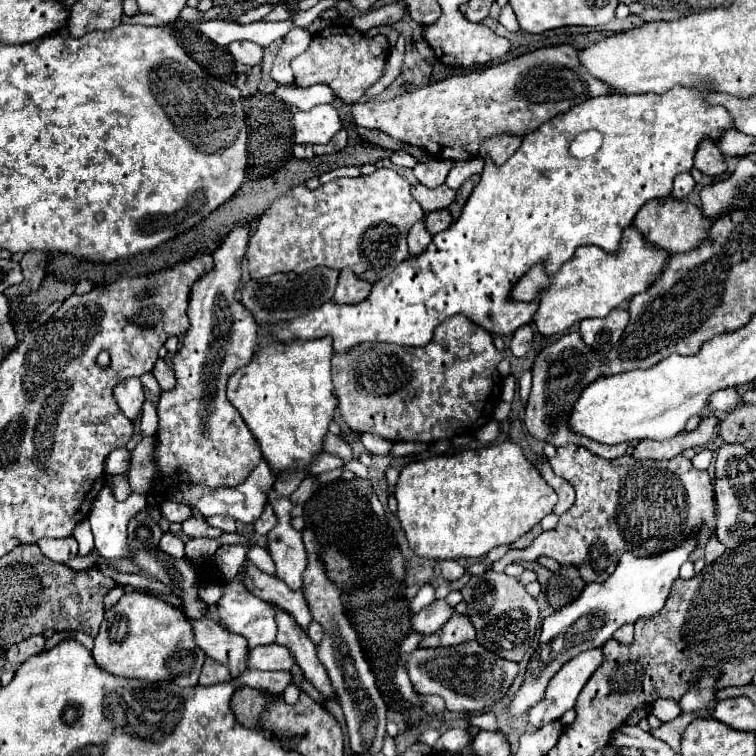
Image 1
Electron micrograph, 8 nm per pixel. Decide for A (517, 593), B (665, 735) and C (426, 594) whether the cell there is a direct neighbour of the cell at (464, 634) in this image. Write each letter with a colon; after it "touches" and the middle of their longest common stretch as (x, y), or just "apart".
A: touches (472, 625)
B: apart
C: apart

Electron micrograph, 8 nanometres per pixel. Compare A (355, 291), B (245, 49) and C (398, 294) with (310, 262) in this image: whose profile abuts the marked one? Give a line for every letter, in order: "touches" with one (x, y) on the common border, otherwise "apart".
A: touches (356, 274)
B: apart
C: touches (391, 272)

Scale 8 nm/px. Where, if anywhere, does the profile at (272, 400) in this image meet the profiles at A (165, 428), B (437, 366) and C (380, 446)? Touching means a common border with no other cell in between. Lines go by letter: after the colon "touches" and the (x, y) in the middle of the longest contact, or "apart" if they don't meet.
A: touches (236, 408)
B: touches (332, 381)
C: apart

